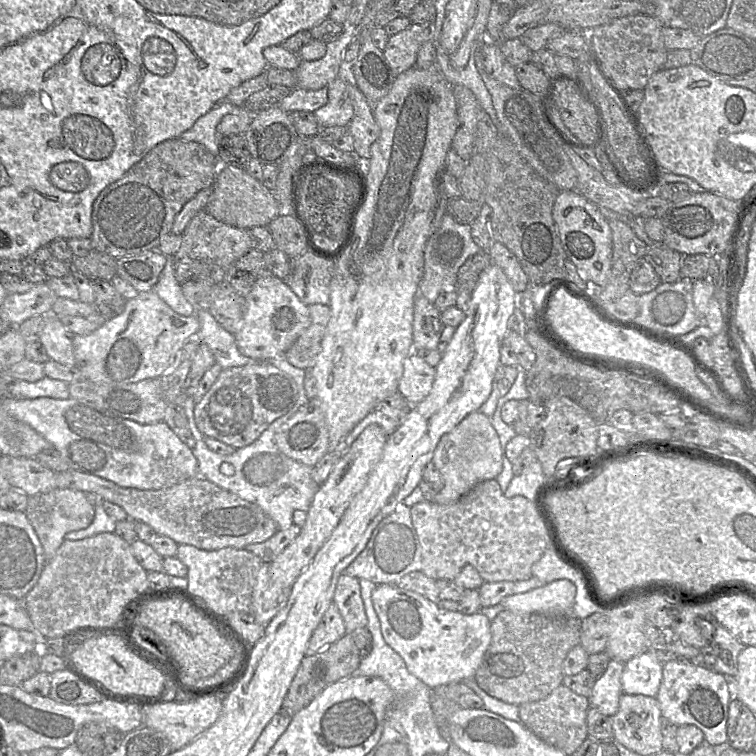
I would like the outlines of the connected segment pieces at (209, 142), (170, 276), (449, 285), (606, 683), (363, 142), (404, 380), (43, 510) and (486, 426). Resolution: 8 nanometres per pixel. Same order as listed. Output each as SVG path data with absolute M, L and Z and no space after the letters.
M222 100L206 114L196 120L194 125L183 132L179 139L201 143L213 155L218 157L219 133L217 125L226 114L238 113L243 106L237 106L229 101Z
M167 256L167 263L153 290L176 313L189 316L196 313L197 307L183 295L181 283L175 277L175 257Z
M446 213L442 218L440 227L426 243L424 275L419 284L419 293L434 303L438 294L441 292L457 289L457 274L459 268L469 257L480 251L482 251L481 248L473 241L471 225L459 224L451 215Z
M611 660L605 672L595 680L588 697L590 706L610 717L617 712L619 699L623 693L621 676L624 664L617 660Z
M349 84L349 94L354 107L354 116L348 125L348 132L354 138L354 152L359 158L370 160L370 147L380 135L380 127L372 107L355 84Z
M412 353L403 362L403 375L398 384L398 392L411 404L421 402L431 391L436 376L436 368Z
M55 488L46 493L29 496L25 515L39 538L47 562L55 556L67 533L90 526L95 517L95 506L88 501L83 491Z
M478 411L468 414L450 432L444 434L433 453L431 460L441 473L444 485L433 502L440 505L455 503L477 484L495 479L503 469L503 451L491 417Z

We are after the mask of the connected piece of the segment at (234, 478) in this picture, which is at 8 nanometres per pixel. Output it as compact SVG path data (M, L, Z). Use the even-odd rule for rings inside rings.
M279 356L279 357L275 357L265 361L272 363L277 368L286 372L288 375L292 377L292 379L295 381L297 386L297 399L294 405L291 407L291 409L286 414L284 414L283 416L273 421L262 432L262 434L259 436L258 439L256 439L253 443L251 443L248 446L236 449L233 454L223 455L223 454L216 453L208 448L208 446L206 445L204 441L205 436L201 433L201 431L198 429L195 423L195 419L194 419L195 398L193 396L190 396L183 392L178 397L178 402L171 403L171 404L180 405L185 409L188 423L189 423L189 428L196 441L194 449L192 449L192 451L198 462L199 476L207 479L208 481L211 481L212 483L216 484L217 486L225 490L228 490L238 495L240 498L244 500L257 504L266 514L268 514L276 522L279 530L285 530L293 525L293 513L296 510L308 512L310 505L312 503L312 499L320 486L312 478L313 467L307 466L301 462L298 462L292 458L289 458L288 456L286 456L284 453L282 453L279 450L275 442L275 434L280 428L280 426L285 421L287 421L297 411L299 407L306 404L310 399L306 395L305 388L304 388L304 378L306 374L306 369L293 366L290 362L288 362L285 356ZM222 463L229 463L234 467L234 474L232 476L227 476L220 471L220 467Z

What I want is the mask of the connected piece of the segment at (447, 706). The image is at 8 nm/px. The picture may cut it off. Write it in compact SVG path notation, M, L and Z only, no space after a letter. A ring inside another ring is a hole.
M451 683L431 690L431 706L440 735L449 743L450 719L460 710L483 709L482 699L464 683Z

